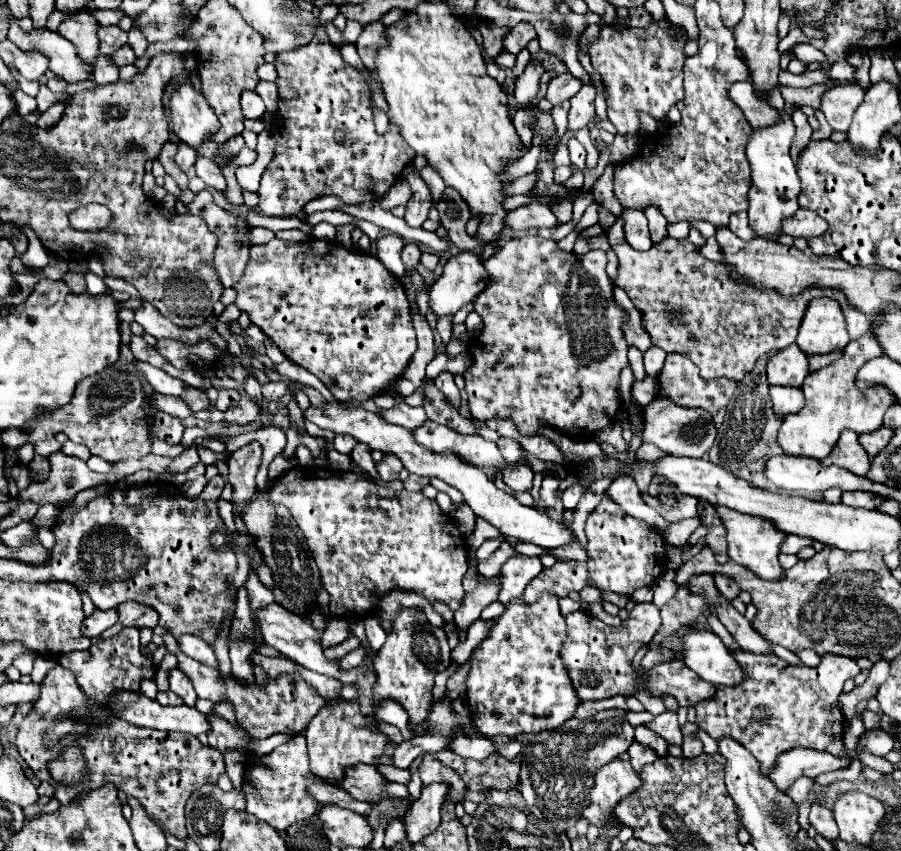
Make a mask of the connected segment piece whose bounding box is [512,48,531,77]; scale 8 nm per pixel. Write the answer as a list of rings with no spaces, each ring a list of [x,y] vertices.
[[[524,48],[517,56],[516,56],[516,64],[513,67],[513,73],[515,77],[520,76],[526,67],[526,65],[531,60],[531,54],[527,50],[527,48]]]

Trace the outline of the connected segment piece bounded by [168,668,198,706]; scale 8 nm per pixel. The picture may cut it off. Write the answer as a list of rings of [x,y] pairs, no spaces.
[[[178,668],[170,670],[170,676],[168,678],[170,678],[170,690],[174,694],[178,694],[184,700],[186,706],[194,706],[196,700],[198,700],[198,696],[196,696],[196,692],[192,688],[192,682]]]

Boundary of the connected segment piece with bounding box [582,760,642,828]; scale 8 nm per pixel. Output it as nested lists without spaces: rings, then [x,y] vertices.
[[[614,760],[606,764],[598,774],[594,776],[594,788],[592,788],[592,804],[584,810],[584,818],[596,826],[606,826],[606,818],[612,816],[614,806],[622,802],[622,798],[628,798],[642,786],[638,772],[630,766],[630,762]]]

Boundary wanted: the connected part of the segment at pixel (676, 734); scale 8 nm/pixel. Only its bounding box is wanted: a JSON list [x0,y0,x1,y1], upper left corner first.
[644,710,682,746]

